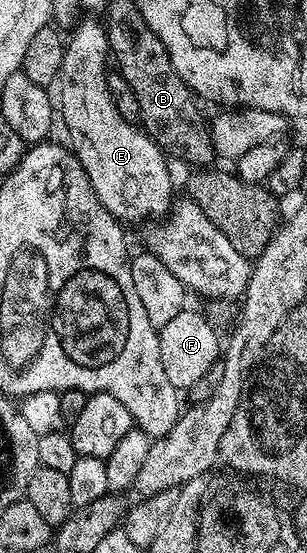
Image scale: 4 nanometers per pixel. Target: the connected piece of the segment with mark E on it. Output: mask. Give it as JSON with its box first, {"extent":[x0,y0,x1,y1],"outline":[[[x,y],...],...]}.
{"extent":[57,18,173,220],"outline":[[[95,18],[83,19],[66,37],[67,49],[57,81],[57,112],[67,127],[69,147],[81,162],[97,198],[116,220],[166,217],[173,203],[168,157],[138,123],[126,121],[117,110],[106,88],[109,68],[106,27]]]}

